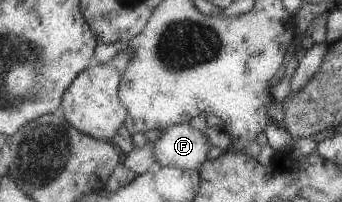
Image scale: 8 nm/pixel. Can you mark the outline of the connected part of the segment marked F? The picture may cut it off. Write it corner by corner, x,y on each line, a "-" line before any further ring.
191,123
176,124
163,130
159,140
153,142
157,156
165,167
181,167
182,169
201,170
209,160
209,152
213,150
209,136

